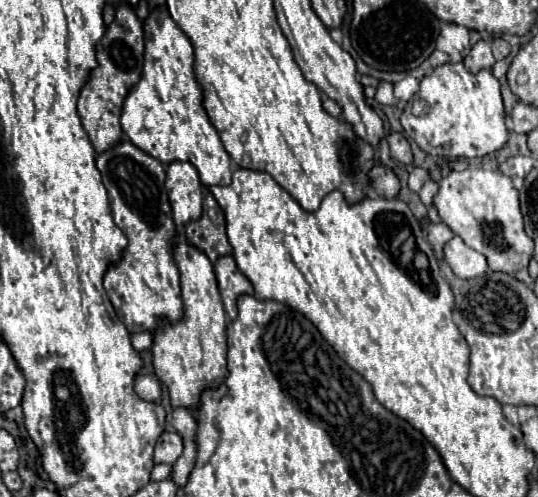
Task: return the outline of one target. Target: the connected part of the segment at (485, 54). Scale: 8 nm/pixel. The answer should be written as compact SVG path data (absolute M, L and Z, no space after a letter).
M479 40L471 48L471 52L465 56L465 68L473 74L483 70L483 68L491 68L493 64L495 64L495 58L491 54L491 44L485 42L485 40Z

